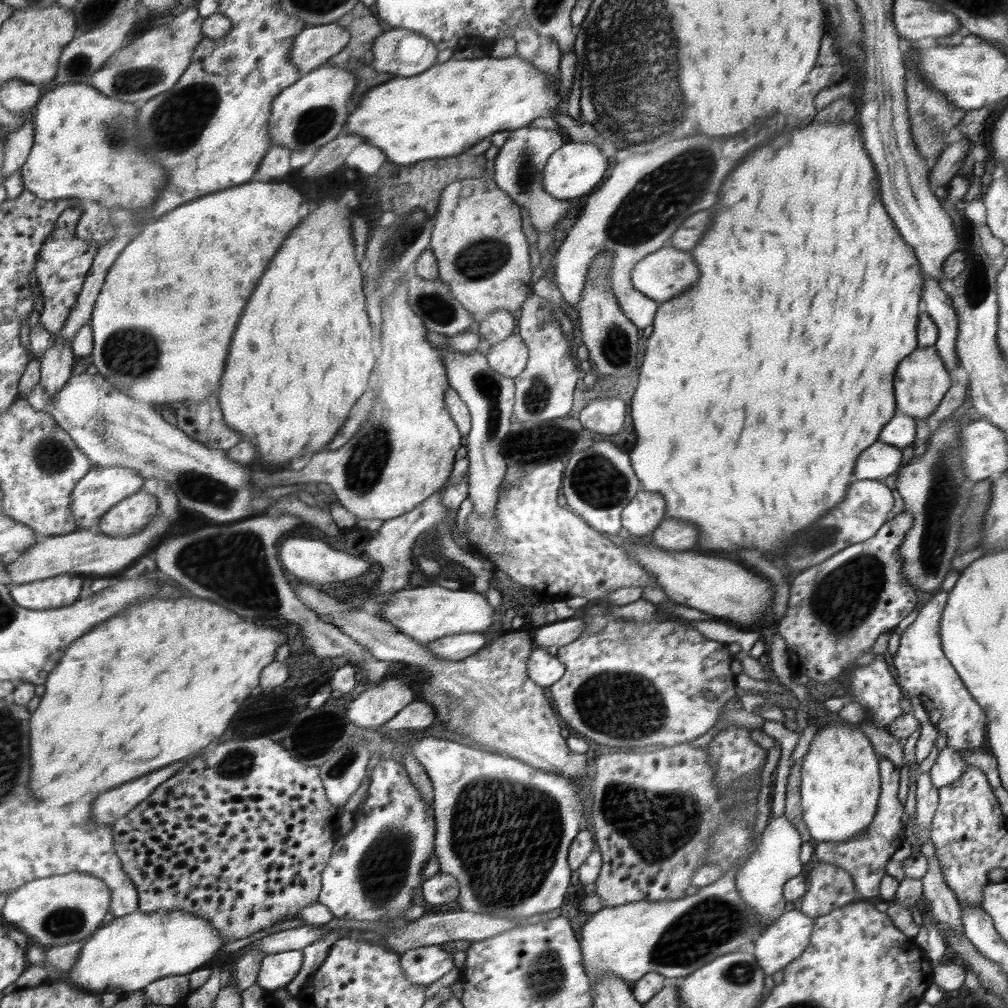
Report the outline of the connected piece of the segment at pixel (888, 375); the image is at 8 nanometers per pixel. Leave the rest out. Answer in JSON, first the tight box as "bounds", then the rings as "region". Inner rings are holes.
{"bounds":[630,120,924,554],"region":[[[813,120],[814,124],[806,128],[782,134],[764,144],[752,152],[752,156],[748,156],[748,160],[744,160],[744,164],[740,164],[732,176],[728,176],[728,184],[724,184],[724,192],[720,192],[720,204],[716,204],[714,210],[714,226],[690,252],[696,258],[696,264],[700,264],[700,272],[704,272],[704,276],[700,276],[700,284],[663,302],[652,324],[654,331],[645,339],[644,366],[640,368],[639,381],[630,402],[638,442],[636,448],[631,450],[632,465],[640,484],[643,484],[643,490],[668,496],[668,518],[679,518],[697,526],[697,542],[704,553],[732,554],[738,548],[754,548],[774,554],[786,542],[790,542],[796,532],[814,524],[820,516],[840,504],[852,483],[851,476],[858,455],[879,440],[880,430],[897,411],[894,372],[898,363],[919,347],[917,328],[922,311],[924,273],[914,249],[906,244],[884,210],[879,176],[865,149],[862,128],[851,120],[838,124],[820,124]],[[718,224],[720,228],[726,228],[726,232],[736,234],[716,234]]]}

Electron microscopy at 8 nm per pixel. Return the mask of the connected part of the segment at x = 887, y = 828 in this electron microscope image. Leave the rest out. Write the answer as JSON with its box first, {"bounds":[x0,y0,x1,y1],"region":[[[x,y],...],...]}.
{"bounds":[815,756,905,898],"region":[[[880,756],[879,761],[881,791],[878,800],[878,809],[874,820],[864,830],[864,833],[853,840],[842,842],[817,843],[815,853],[819,861],[842,867],[853,878],[855,889],[862,898],[872,898],[879,894],[881,880],[885,877],[886,864],[904,839],[904,828],[901,818],[905,812],[905,806],[898,799],[898,786],[900,786],[899,771],[890,759]]]}

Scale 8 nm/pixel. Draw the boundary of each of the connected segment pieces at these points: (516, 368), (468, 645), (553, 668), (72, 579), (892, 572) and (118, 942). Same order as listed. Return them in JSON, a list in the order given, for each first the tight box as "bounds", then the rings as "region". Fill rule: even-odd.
[{"bounds":[484,333,530,378],"region":[[[513,333],[498,344],[487,345],[484,352],[491,370],[508,378],[516,378],[530,358],[523,337]]]},{"bounds":[426,632,488,660],"region":[[[466,632],[458,635],[448,635],[442,639],[426,643],[435,656],[444,660],[464,660],[484,648],[488,641],[478,632]]]},{"bounds":[528,648,565,688],"region":[[[535,648],[530,658],[532,664],[528,664],[528,673],[535,684],[550,688],[565,673],[564,664],[557,656],[550,655],[547,650]]]},{"bounds":[12,574,82,610],"region":[[[70,574],[54,576],[19,584],[12,590],[12,598],[22,608],[42,610],[67,607],[78,602],[82,580]]]},{"bounds":[778,512,919,684],"region":[[[902,512],[895,515],[890,515],[888,520],[878,529],[878,532],[872,538],[865,540],[864,542],[859,542],[856,544],[851,544],[846,548],[836,552],[835,555],[830,556],[828,560],[817,564],[816,566],[804,570],[800,576],[794,578],[792,582],[792,588],[790,588],[790,598],[788,600],[788,607],[786,613],[782,620],[779,623],[778,634],[782,637],[786,644],[788,644],[788,654],[789,660],[791,662],[790,670],[792,671],[792,676],[800,677],[807,676],[810,680],[815,680],[821,684],[828,684],[840,677],[840,674],[850,666],[852,668],[852,663],[858,657],[866,654],[866,652],[871,651],[871,647],[876,642],[876,638],[880,634],[891,633],[894,628],[899,624],[899,622],[908,616],[912,610],[915,610],[916,604],[919,602],[916,596],[916,592],[912,586],[910,586],[903,576],[901,576],[901,568],[903,560],[899,558],[899,546],[903,543],[904,537],[907,535],[907,532],[910,530],[912,523],[914,522],[914,515],[910,512]]]},{"bounds":[64,910,223,996],"region":[[[160,910],[150,913],[134,911],[131,915],[115,917],[108,925],[104,925],[94,935],[90,935],[84,943],[78,962],[66,972],[64,980],[85,991],[96,992],[97,995],[114,992],[120,996],[123,994],[122,986],[124,986],[124,993],[130,994],[142,990],[155,980],[172,975],[187,975],[192,970],[196,971],[198,966],[208,962],[222,946],[220,935],[223,936],[223,933],[220,933],[206,916],[196,916],[181,910],[172,912]]]}]

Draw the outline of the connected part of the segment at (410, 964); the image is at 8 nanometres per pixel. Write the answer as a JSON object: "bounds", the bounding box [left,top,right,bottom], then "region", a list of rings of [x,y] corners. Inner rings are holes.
{"bounds":[402,945,455,985],"region":[[[442,945],[418,947],[402,954],[404,972],[414,984],[430,985],[454,968],[455,955],[444,951]]]}

